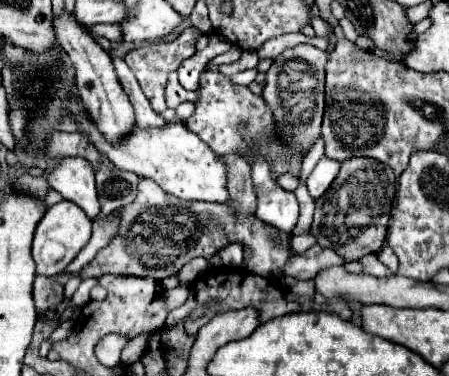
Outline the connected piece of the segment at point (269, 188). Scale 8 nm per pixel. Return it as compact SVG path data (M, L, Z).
M264 159L254 161L252 181L254 181L254 191L256 191L256 201L258 201L256 217L284 233L290 233L300 213L296 195L290 191L284 191L276 183Z

